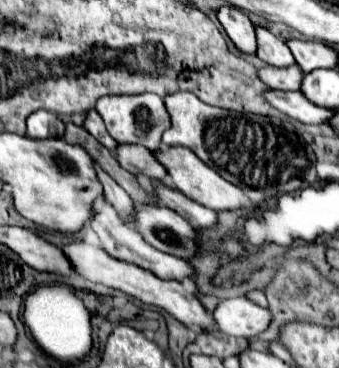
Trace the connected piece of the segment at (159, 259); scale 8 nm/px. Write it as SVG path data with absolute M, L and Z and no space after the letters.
M97 198L93 202L93 218L89 222L91 230L97 234L97 238L101 240L105 252L113 258L131 262L135 266L141 266L145 270L151 270L153 274L161 276L161 278L173 278L179 282L189 282L189 278L195 274L195 270L181 258L171 258L171 254L163 254L159 250L155 250L153 246L149 246L135 230L131 230L129 226L125 226L125 222L121 222L119 214L115 212L115 208L105 200L105 198Z

